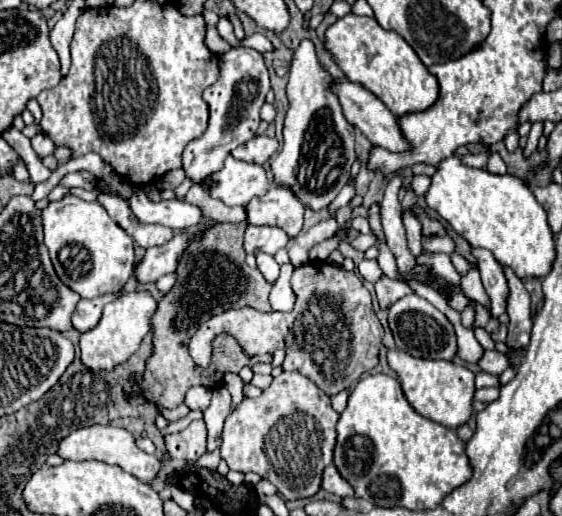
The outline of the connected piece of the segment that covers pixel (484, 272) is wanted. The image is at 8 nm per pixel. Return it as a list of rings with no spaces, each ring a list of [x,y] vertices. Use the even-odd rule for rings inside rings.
[[[474,248],[472,254],[476,256],[476,264],[478,264],[478,270],[482,276],[484,290],[488,292],[488,296],[492,300],[492,316],[498,318],[500,314],[506,312],[506,302],[508,302],[508,294],[510,294],[504,270],[494,260],[492,252],[486,252],[482,248]]]

